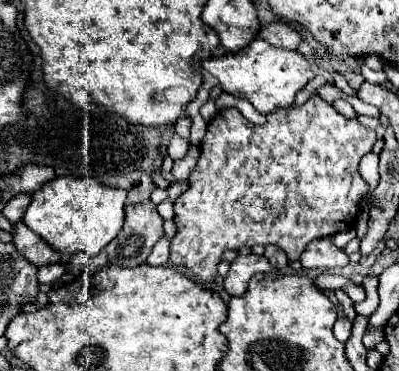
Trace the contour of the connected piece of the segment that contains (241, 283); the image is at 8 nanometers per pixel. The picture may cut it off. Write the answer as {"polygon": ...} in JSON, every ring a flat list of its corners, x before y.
{"polygon":[[238,255,230,267,228,277,224,279,224,289,230,295,242,295,248,289,248,281,254,273,270,273,270,271,276,271,276,267,272,267,264,255,246,255,246,257]]}

